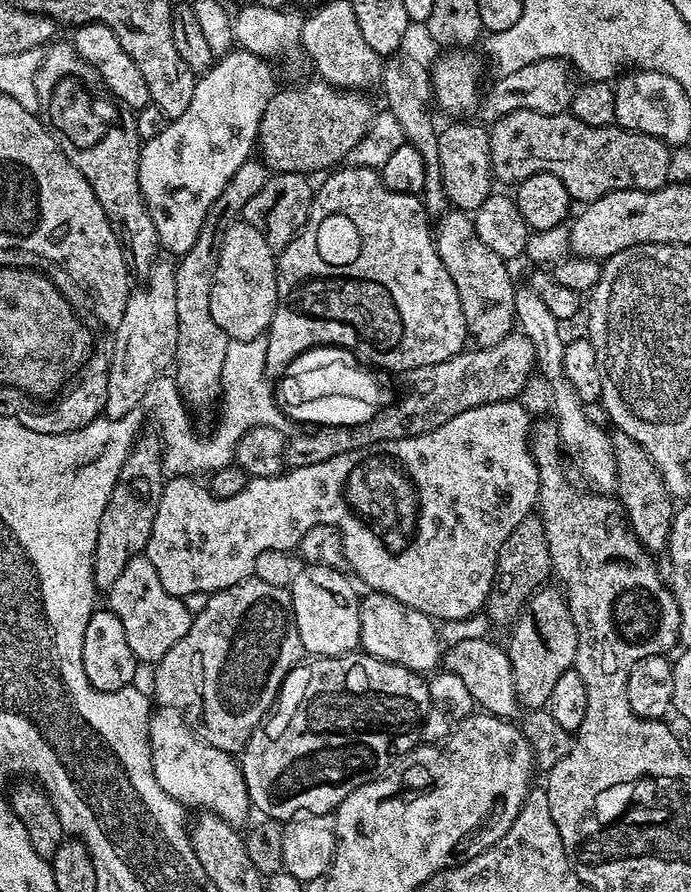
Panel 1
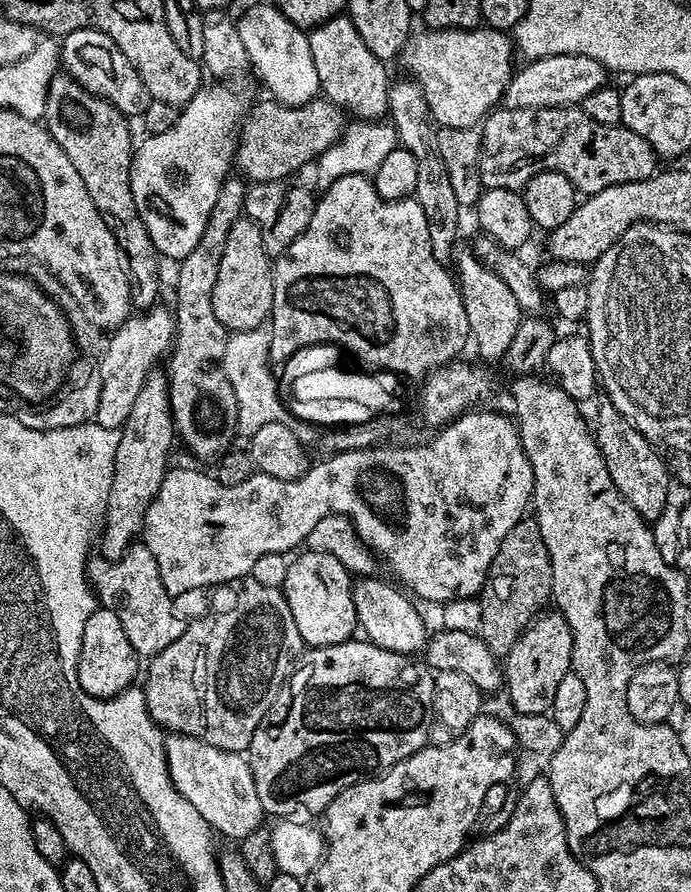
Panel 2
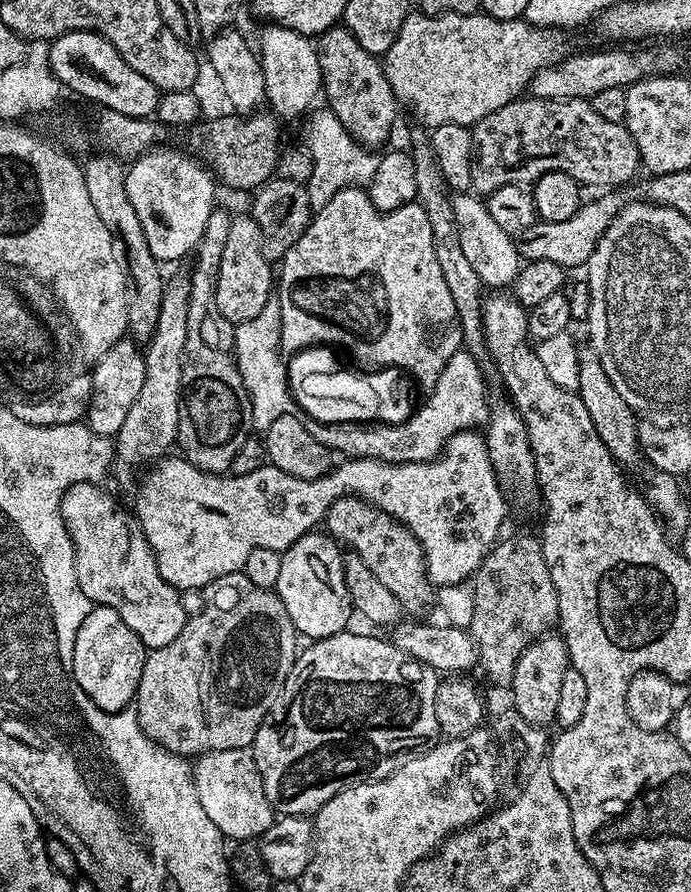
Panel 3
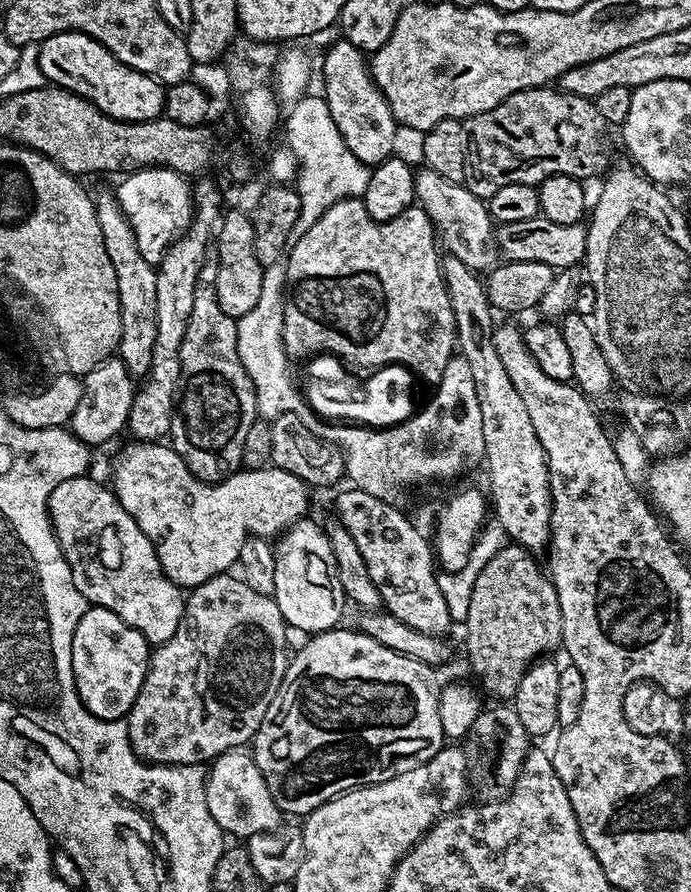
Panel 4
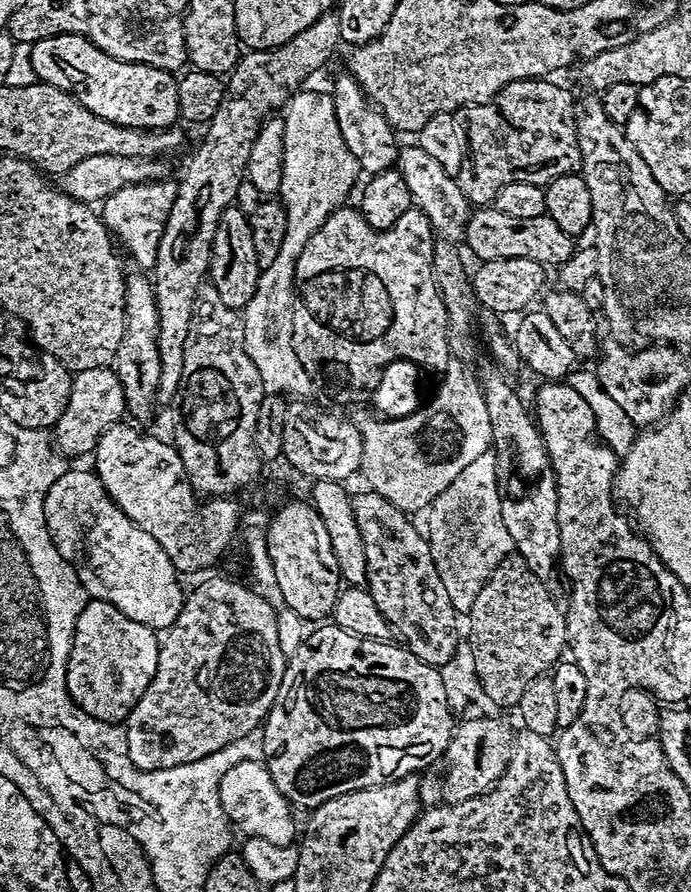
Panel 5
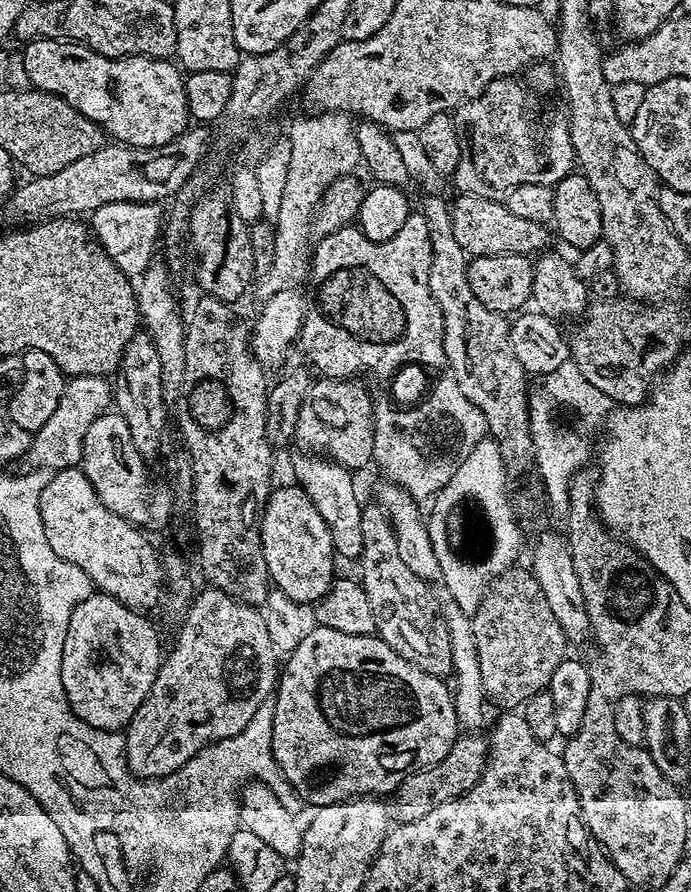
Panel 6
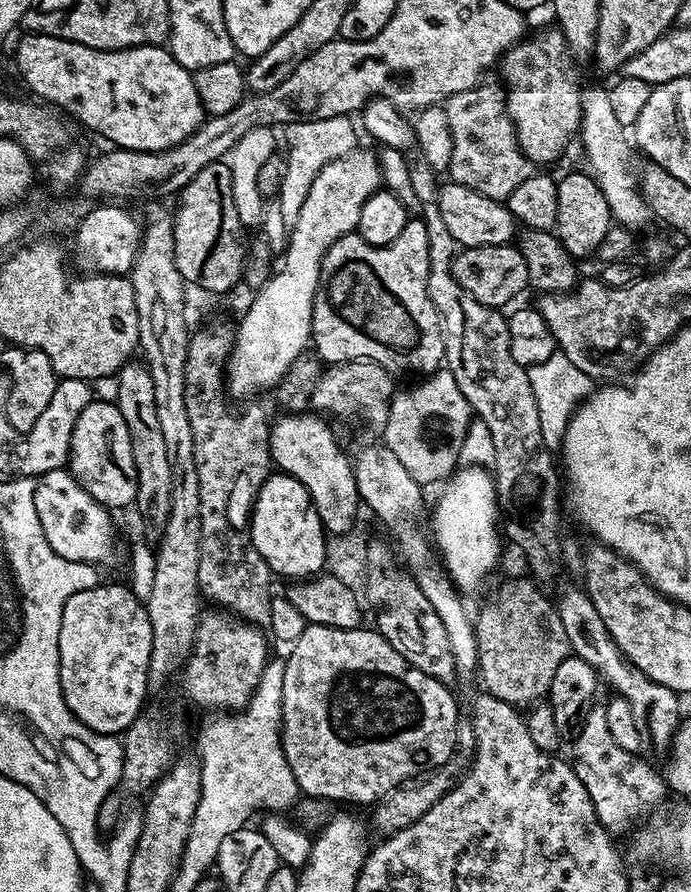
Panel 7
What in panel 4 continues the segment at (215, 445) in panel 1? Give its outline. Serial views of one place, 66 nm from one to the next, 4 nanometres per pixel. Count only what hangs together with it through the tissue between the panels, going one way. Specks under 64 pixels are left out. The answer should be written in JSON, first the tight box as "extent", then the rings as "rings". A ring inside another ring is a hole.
{"extent":[236,263,316,424],"rings":[[[283,263],[264,269],[262,291],[254,310],[242,314],[236,320],[236,353],[256,391],[256,410],[265,421],[271,422],[282,414],[298,414],[304,424],[316,424],[316,419],[308,416],[311,406],[296,389],[292,381],[292,368],[289,356],[284,353],[284,283],[286,270]]]}

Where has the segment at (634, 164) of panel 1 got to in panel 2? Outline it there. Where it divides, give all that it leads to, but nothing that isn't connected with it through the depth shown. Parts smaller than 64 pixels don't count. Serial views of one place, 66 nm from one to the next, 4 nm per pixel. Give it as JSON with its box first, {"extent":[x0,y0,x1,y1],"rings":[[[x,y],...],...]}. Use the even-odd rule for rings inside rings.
{"extent":[479,106,658,194],"rings":[[[500,106],[484,117],[479,133],[480,182],[484,188],[520,190],[534,174],[551,170],[567,174],[577,193],[591,194],[606,190],[606,186],[645,180],[658,171],[656,151],[646,138],[623,126],[602,126],[602,122],[586,118],[580,106]]]}

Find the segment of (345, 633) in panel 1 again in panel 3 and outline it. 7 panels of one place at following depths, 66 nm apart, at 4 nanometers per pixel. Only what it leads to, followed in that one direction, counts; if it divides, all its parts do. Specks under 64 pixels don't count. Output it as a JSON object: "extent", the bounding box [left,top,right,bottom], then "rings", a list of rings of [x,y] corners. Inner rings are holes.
{"extent":[274,530,354,642],"rings":[[[320,530],[306,533],[282,553],[274,591],[280,596],[297,633],[301,637],[309,636],[307,639],[312,642],[345,631],[349,627],[348,619],[354,616],[346,590],[341,545]]]}

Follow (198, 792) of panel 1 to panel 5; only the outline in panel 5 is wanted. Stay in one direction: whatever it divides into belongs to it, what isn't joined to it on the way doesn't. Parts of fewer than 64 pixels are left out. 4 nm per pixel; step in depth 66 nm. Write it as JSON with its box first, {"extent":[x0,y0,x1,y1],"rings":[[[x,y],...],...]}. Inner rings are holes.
{"extent":[219,760,298,846],"rings":[[[247,760],[232,766],[223,775],[222,782],[219,784],[219,800],[231,825],[244,832],[245,837],[262,837],[276,846],[295,843],[298,824],[296,828],[292,818],[292,806],[274,785],[268,769],[261,761]]]}

